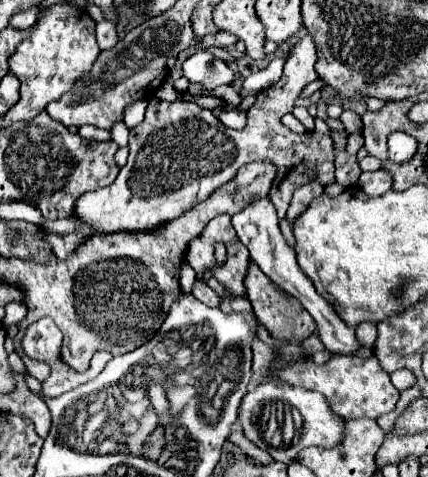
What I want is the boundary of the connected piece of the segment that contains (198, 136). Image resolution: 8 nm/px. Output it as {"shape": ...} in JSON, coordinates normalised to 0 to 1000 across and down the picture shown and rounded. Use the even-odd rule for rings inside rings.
{"shape":[[[713,71],[666,130],[657,168],[605,193],[600,218],[577,239],[577,264],[563,273],[521,264],[498,235],[456,214],[409,210],[348,222],[339,252],[301,281],[301,335],[283,352],[273,377],[250,394],[185,411],[171,436],[171,457],[185,470],[208,474],[217,491],[357,486],[386,465],[418,457],[428,444],[474,423],[502,394],[540,377],[540,369],[549,369],[568,344],[633,335],[643,348],[652,348],[652,361],[629,411],[652,444],[652,461],[661,461],[685,403],[722,382],[713,373],[717,352],[741,356],[741,377],[759,390],[783,377],[773,285],[741,277],[694,281],[657,260],[657,243],[685,226],[680,214],[699,205],[703,189],[722,172],[745,164],[736,130],[736,92],[727,75]],[[652,214],[661,214],[661,222]]]}

